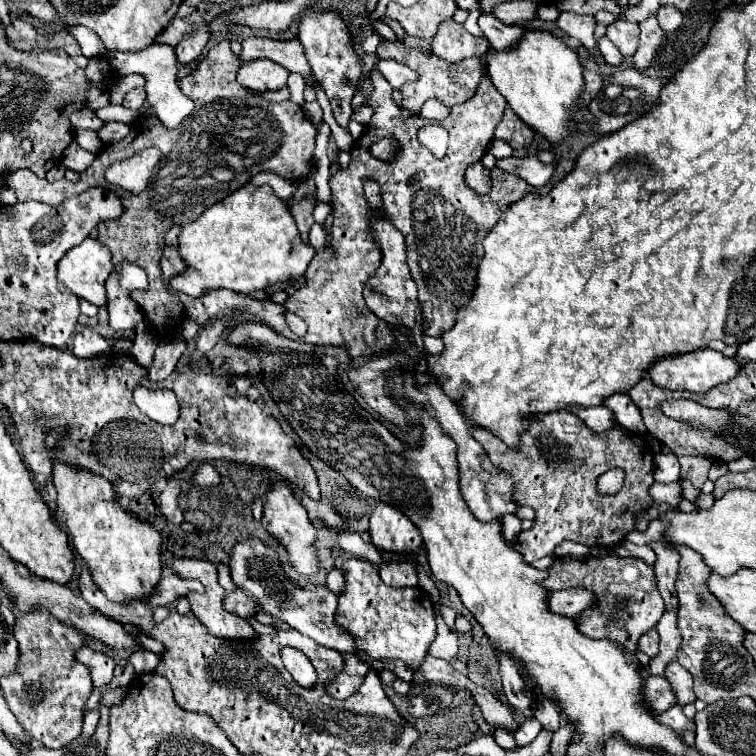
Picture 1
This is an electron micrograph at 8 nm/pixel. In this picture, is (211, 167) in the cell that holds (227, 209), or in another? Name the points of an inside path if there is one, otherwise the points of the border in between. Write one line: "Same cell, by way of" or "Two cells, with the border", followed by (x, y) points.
Two cells, with the border (182, 227), (197, 220), (197, 217), (201, 216), (202, 212), (210, 209), (214, 204), (225, 200), (226, 196), (237, 192), (242, 186), (250, 183)

